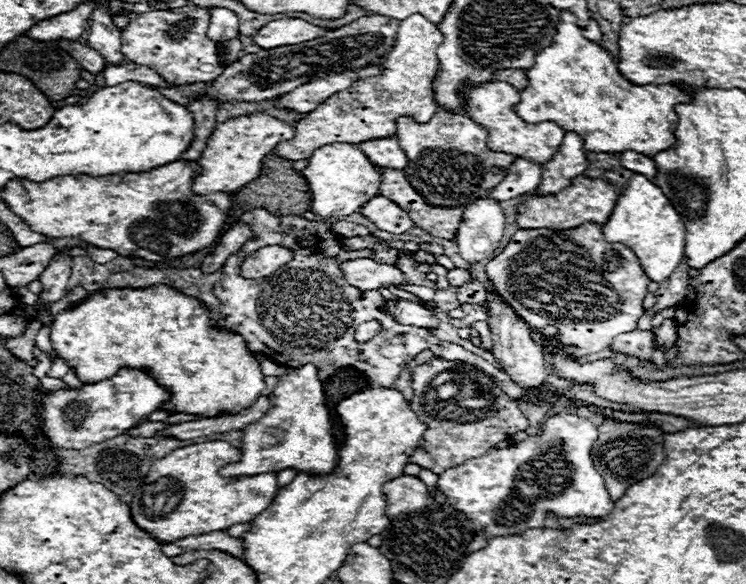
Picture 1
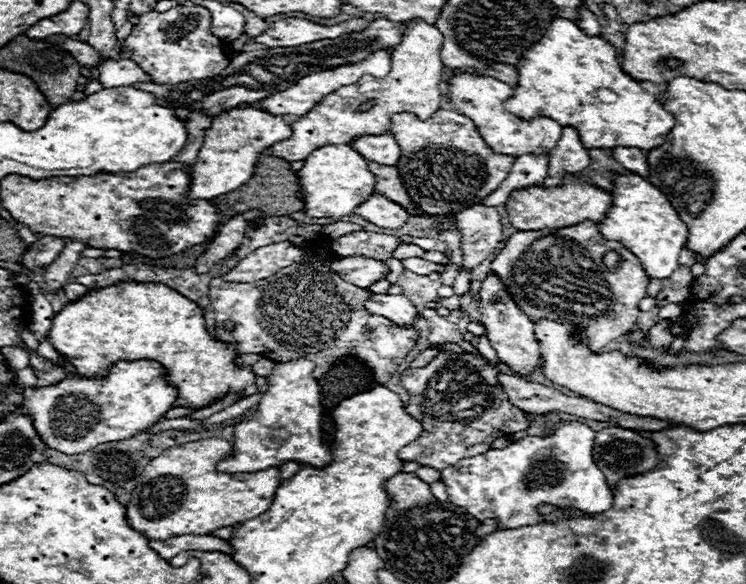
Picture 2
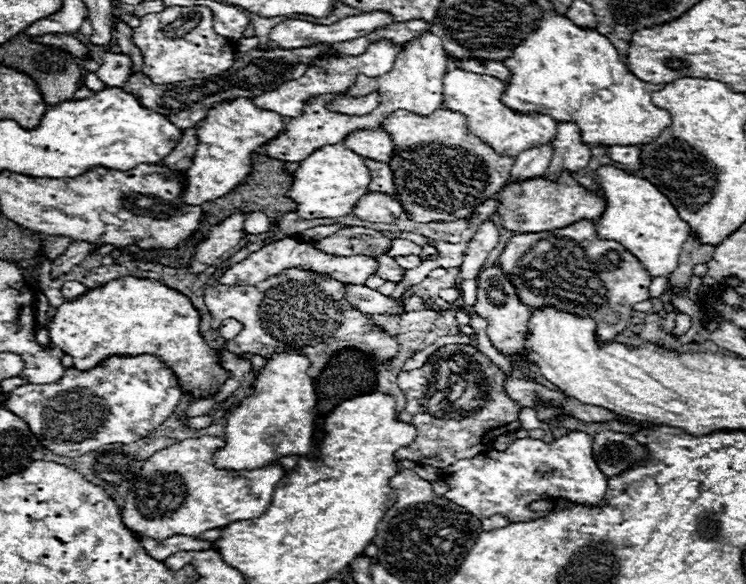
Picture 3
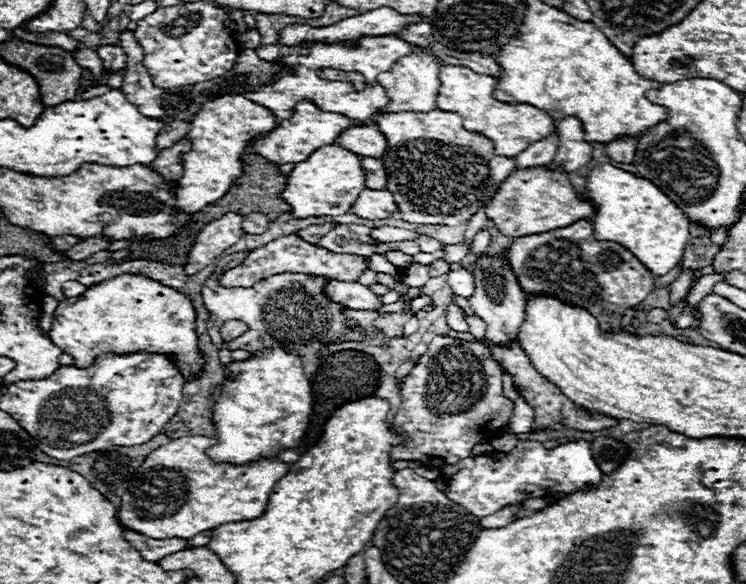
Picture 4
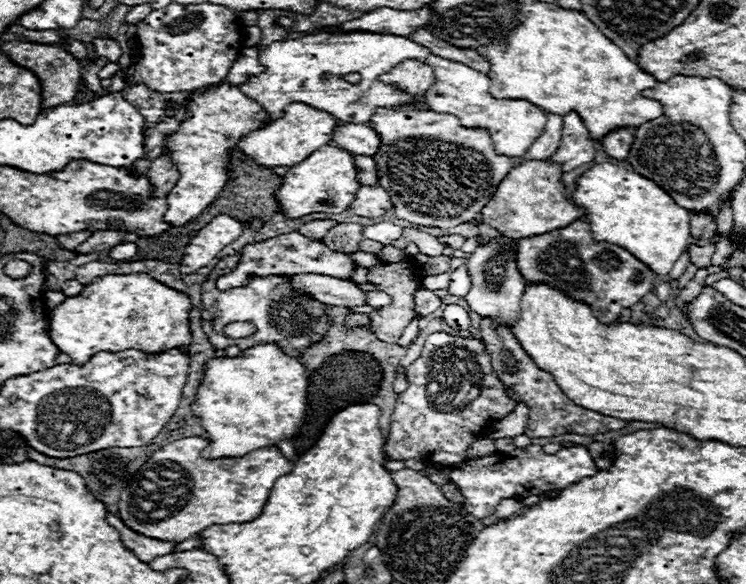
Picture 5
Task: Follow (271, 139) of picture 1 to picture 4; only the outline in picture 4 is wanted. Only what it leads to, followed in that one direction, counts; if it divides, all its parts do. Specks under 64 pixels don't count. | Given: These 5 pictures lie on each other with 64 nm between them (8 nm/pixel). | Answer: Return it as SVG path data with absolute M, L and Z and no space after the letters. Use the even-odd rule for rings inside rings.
M224 94L212 100L206 100L190 122L190 130L186 138L192 142L190 152L182 154L184 176L174 188L176 196L176 212L196 214L204 206L222 198L230 184L242 176L240 154L244 152L248 140L254 136L268 134L278 126L278 118L264 106L248 100L242 94Z

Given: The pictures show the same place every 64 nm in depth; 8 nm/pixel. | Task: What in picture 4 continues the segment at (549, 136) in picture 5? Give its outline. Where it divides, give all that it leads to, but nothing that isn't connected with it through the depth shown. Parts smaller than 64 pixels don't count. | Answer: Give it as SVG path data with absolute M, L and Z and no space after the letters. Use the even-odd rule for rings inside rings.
M554 124L554 132L550 136L546 136L544 140L534 142L522 154L516 156L516 168L546 166L554 158L556 150L558 150L558 130L556 130L556 124Z

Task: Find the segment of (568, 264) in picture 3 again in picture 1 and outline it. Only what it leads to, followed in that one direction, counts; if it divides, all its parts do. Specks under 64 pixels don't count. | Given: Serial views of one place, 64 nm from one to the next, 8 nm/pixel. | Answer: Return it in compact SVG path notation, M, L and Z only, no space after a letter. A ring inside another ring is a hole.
M582 224L570 230L518 230L508 246L486 264L488 284L522 316L536 332L548 324L556 324L562 338L556 342L544 342L544 350L552 352L558 344L566 352L576 356L596 354L612 344L612 340L636 328L636 322L644 314L642 300L646 296L646 286L650 278L642 270L638 258L624 244L612 244L604 240L602 228L598 224Z

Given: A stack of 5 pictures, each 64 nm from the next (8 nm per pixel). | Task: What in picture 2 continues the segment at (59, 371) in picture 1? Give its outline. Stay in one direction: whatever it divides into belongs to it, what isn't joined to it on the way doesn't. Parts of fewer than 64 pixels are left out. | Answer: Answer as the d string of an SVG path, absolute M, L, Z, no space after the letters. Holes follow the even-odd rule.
M43 339L39 342L37 353L40 356L52 360L55 364L60 364L60 366L62 367L64 366L63 357L58 354L58 352L53 348L53 346L47 339Z

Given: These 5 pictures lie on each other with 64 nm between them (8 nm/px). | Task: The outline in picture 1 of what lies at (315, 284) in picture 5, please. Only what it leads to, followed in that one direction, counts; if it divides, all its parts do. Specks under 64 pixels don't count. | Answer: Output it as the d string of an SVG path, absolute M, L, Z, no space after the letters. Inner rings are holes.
M406 298L388 300L386 302L386 314L390 314L400 324L424 326L424 328L438 326L438 320L422 304L418 304L414 300L406 300Z

